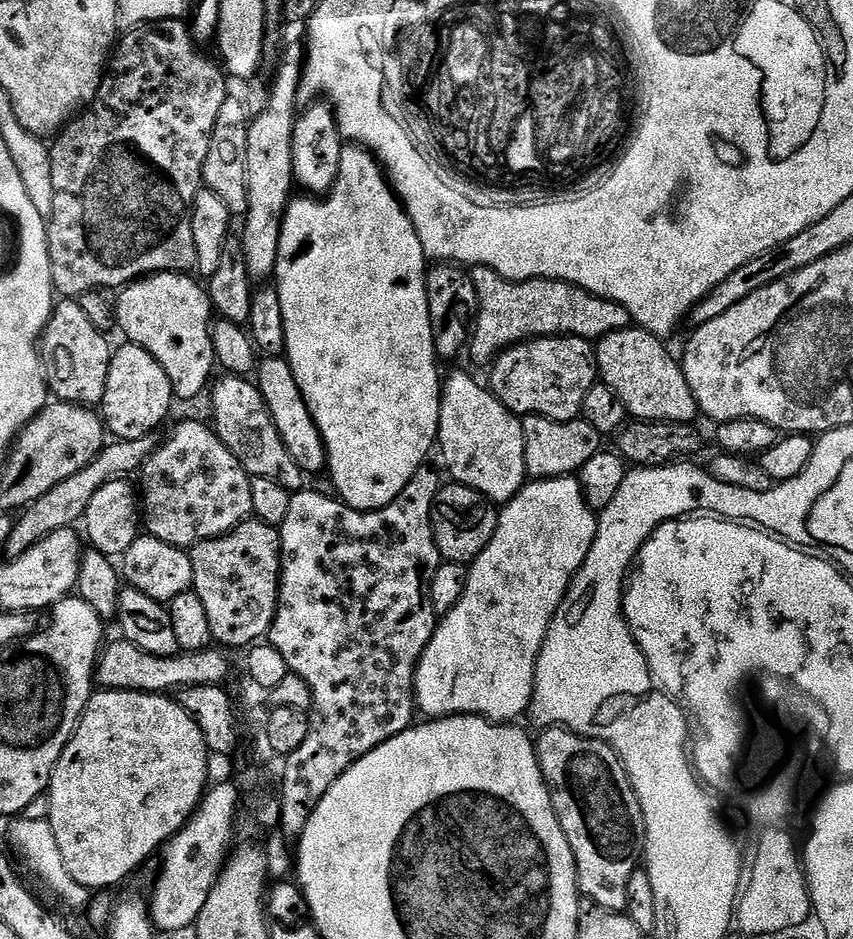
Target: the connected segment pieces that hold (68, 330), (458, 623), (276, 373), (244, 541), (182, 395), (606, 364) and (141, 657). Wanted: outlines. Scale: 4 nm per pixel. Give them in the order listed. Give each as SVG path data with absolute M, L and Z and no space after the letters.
M64 298L55 305L48 322L47 340L52 351L52 368L56 371L56 381L50 384L55 399L72 405L99 405L106 394L106 378L110 374L114 351L113 345L108 345L109 337L95 328L80 303Z
M572 476L540 478L535 482L525 483L519 494L503 505L496 533L492 541L488 543L488 549L479 558L472 561L470 565L470 583L464 589L463 598L452 608L451 612L443 617L442 623L439 625L439 639L448 640L449 644L449 648L444 652L445 660L433 672L417 671L414 695L417 709L421 713L424 711L425 717L483 716L484 719L493 722L512 722L517 719L515 716L520 716L523 712L525 715L529 711L532 702L532 692L536 688L536 663L540 657L544 639L548 636L548 627L552 625L552 620L556 617L556 611L559 610L561 602L568 595L568 589L571 588L572 582L576 578L576 573L580 571L580 567L584 565L586 558L590 554L592 543L596 537L597 523L597 513L589 507L584 499L584 492L579 479Z
M264 358L258 364L258 387L264 404L272 413L272 421L276 423L278 434L288 448L288 453L298 462L305 473L324 472L328 463L328 449L320 436L318 426L310 414L304 401L302 390L294 378L292 368L284 358Z
M249 518L232 532L213 540L203 540L192 545L192 588L195 599L206 610L212 639L217 645L247 649L263 641L272 631L276 617L276 603L280 600L280 533L261 520Z
M161 272L147 278L141 278L129 283L119 293L120 301L115 301L115 313L119 327L131 343L142 346L166 370L172 383L175 399L196 400L200 395L209 391L213 383L212 367L217 367L216 341L214 339L214 305L209 293L204 292L192 281L193 277L179 272Z
M639 326L601 336L595 345L598 376L624 404L624 411L637 421L664 421L665 424L693 423L698 405L686 380L681 361L664 349L661 337Z
M117 638L112 645L110 644L103 649L94 677L95 683L101 689L110 692L172 694L172 691L175 693L177 690L194 686L223 685L228 676L228 660L223 656L223 651L220 653L205 650L175 656L155 656L123 638Z

